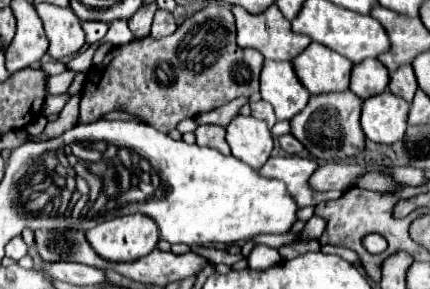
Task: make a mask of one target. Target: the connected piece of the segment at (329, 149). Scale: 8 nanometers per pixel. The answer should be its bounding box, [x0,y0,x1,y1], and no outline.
[290,90,366,164]

